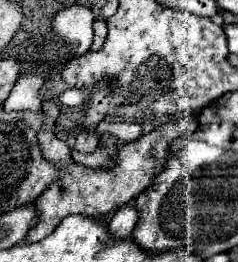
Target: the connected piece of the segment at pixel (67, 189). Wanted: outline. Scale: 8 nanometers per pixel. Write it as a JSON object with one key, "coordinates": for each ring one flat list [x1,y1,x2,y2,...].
{"coordinates":[[44,99,42,109,48,113,48,121,46,121,44,129,40,131,40,147,42,147,44,157,48,157,48,161,54,161,56,165,60,165,60,169,64,169,64,177,60,177,60,181,56,181,56,185,50,185,48,191,44,191,36,199,34,209,38,213,38,221,26,233,26,239,24,239,26,243,36,243,36,241,44,239,68,215,84,215,84,217,92,217,92,219,104,219,106,215,110,217,114,211,118,211,122,205,126,205,130,199,138,197,142,191,146,191,152,185,154,177,164,169,172,141,192,133,198,127,196,117,184,117,176,123,162,125,160,129,146,133,140,139,126,143,118,151,116,165,112,169,108,169,108,173,92,173,92,169,80,169,80,165,72,165,72,161,68,161,68,153,70,153,68,143,58,139,54,133,54,121,60,113,58,103,54,99]]}

